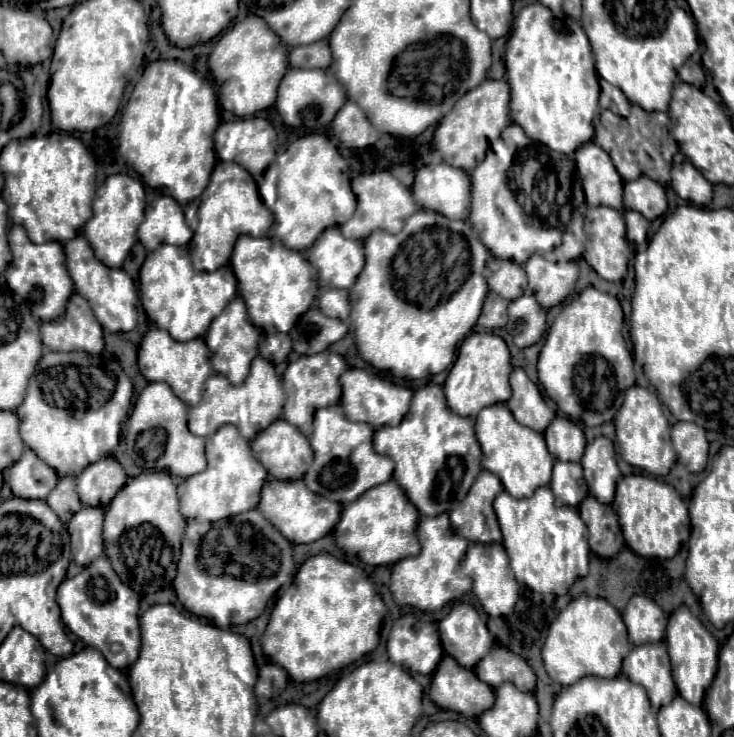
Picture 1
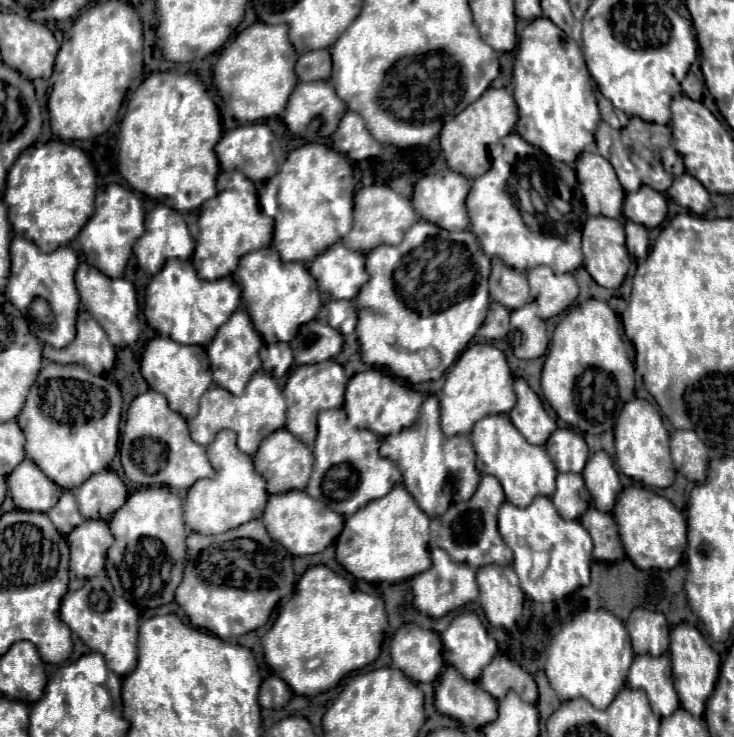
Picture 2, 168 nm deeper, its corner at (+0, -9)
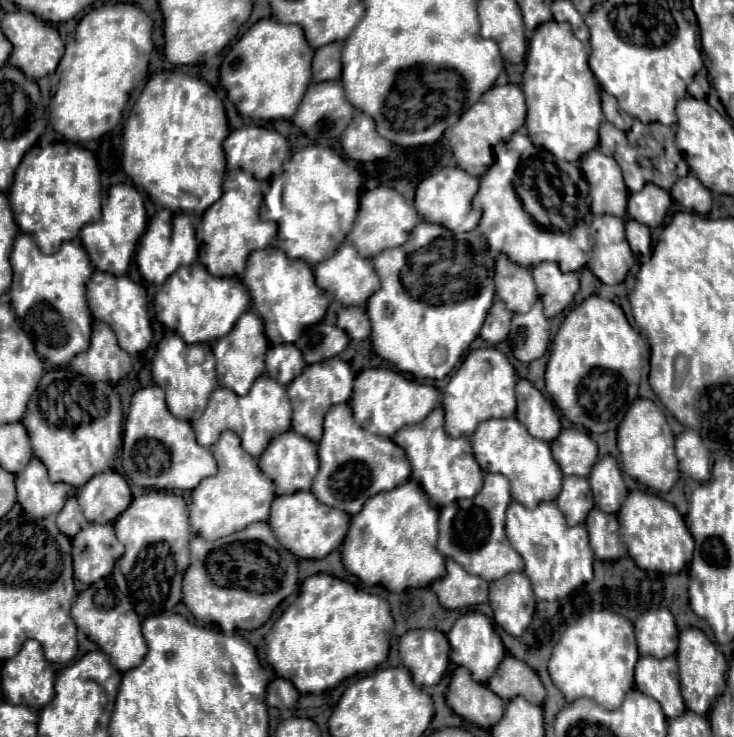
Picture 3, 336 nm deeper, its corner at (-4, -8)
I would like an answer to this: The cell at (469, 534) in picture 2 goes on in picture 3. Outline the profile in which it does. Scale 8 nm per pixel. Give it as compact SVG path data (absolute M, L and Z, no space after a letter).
M486 473L482 491L472 497L470 501L458 501L448 507L440 509L440 523L438 523L438 551L444 557L454 559L472 575L478 575L486 581L500 579L510 571L522 571L524 561L512 549L504 533L504 517L510 505L510 483L504 475Z

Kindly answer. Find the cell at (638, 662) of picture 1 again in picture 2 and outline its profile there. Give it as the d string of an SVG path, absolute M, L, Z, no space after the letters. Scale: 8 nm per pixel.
M636 656L630 674L628 674L628 686L634 690L644 690L652 712L660 718L670 716L674 710L680 708L678 694L672 686L672 672L670 672L670 656Z

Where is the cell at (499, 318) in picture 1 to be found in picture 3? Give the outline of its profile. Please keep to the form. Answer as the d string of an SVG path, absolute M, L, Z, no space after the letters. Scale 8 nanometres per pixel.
M494 301L494 305L490 307L488 311L488 317L482 325L482 331L480 331L480 337L490 341L490 343L500 343L508 337L508 331L510 331L510 321L512 321L512 311L506 309L506 305L502 301Z

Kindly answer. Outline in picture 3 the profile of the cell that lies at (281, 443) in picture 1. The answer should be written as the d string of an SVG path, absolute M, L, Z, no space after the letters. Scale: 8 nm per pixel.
M286 431L286 435L278 435L278 439L270 441L270 447L260 457L260 469L268 475L276 487L276 495L290 495L294 491L308 491L312 487L314 475L318 473L318 453L316 443L298 435L296 431Z

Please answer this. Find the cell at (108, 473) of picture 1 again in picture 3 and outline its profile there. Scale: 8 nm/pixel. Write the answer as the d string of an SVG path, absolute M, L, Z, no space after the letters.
M106 471L76 489L76 499L90 523L112 523L130 505L132 493L120 473Z

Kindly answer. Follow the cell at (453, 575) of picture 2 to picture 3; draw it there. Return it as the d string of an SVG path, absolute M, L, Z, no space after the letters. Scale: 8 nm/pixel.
M446 559L446 575L436 579L430 589L436 593L444 609L458 609L488 601L488 583L478 575L466 573L452 559Z

